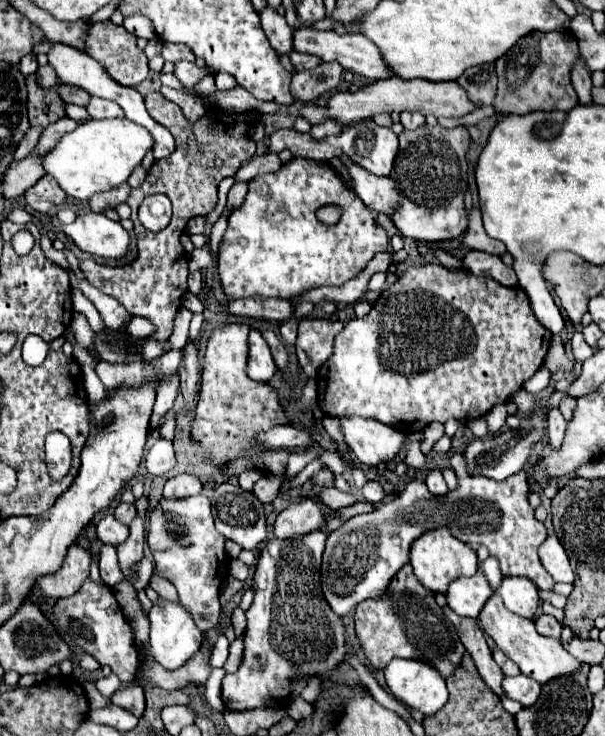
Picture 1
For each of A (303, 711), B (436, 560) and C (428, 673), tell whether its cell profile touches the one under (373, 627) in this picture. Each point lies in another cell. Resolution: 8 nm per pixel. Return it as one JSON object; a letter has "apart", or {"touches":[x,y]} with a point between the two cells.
{"A":"apart","B":{"touches":[418,580]},"C":{"touches":[419,661]}}

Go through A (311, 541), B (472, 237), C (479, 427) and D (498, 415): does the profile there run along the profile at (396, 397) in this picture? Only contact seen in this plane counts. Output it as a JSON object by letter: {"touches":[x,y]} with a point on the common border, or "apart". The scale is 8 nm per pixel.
{"A":"apart","B":"apart","C":{"touches":[474,419]},"D":{"touches":[492,408]}}

